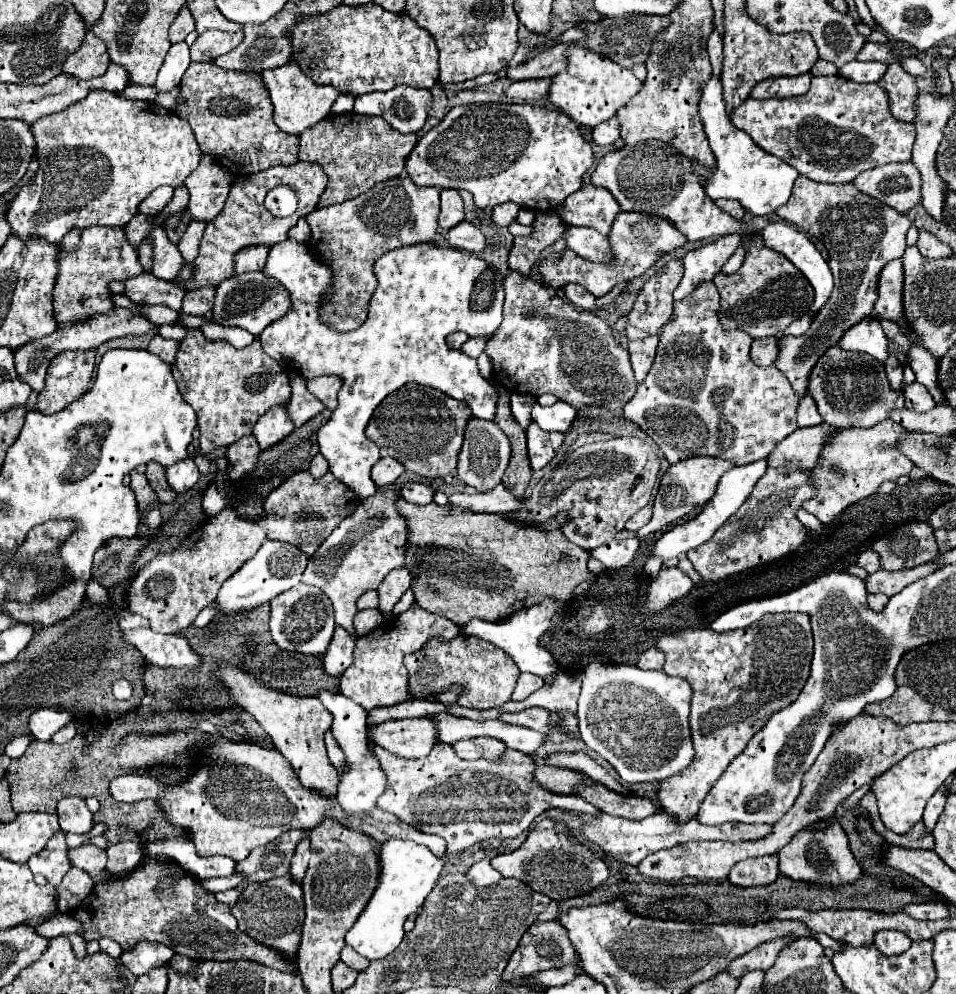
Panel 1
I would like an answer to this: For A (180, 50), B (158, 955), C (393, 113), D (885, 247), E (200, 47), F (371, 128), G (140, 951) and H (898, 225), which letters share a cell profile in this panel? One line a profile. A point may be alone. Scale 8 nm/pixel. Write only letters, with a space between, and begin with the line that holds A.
A
B G
C
D H
E
F

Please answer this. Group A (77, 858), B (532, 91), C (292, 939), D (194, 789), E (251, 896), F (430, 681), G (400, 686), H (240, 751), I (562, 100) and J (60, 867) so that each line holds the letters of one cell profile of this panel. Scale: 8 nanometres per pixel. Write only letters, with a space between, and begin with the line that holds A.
A
B
C E
D H
F
G
I
J

